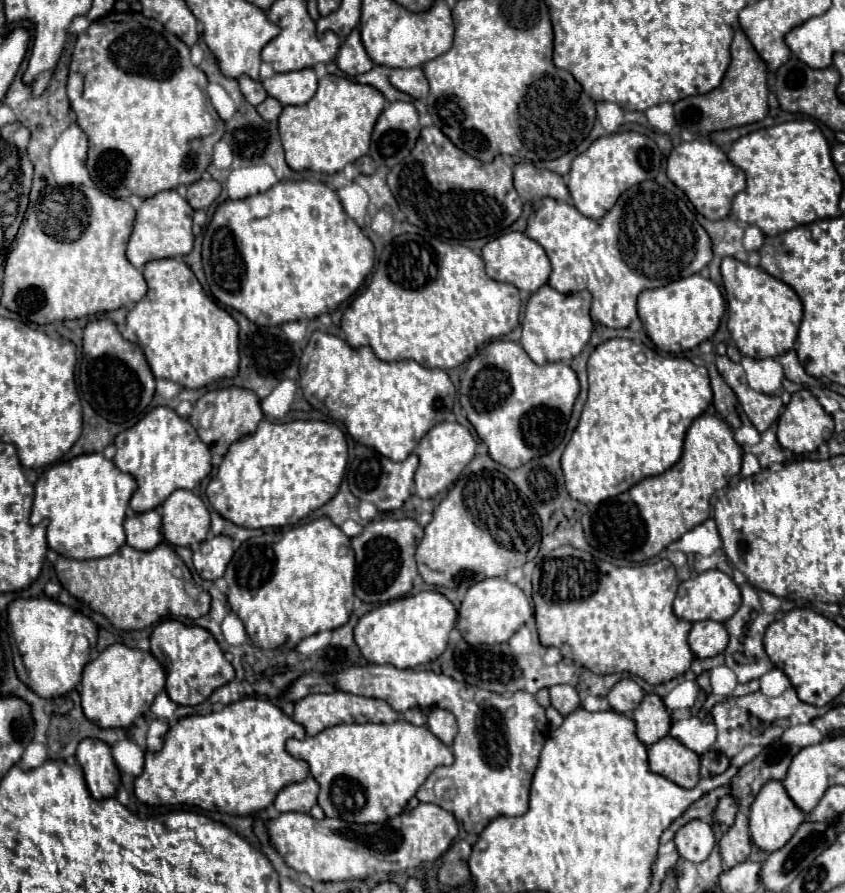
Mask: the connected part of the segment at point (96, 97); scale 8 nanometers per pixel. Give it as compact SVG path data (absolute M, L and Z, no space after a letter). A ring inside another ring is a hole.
M113 9L77 35L67 95L77 123L89 139L87 169L91 179L113 197L153 197L159 191L201 179L211 163L213 145L225 133L225 123L207 95L207 75L191 63L189 47L155 19L147 19L135 11Z

